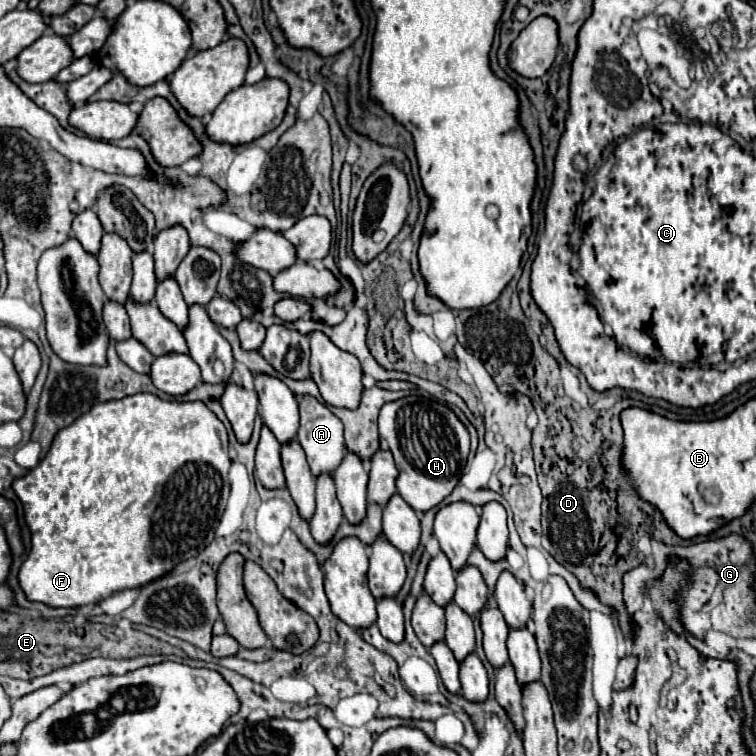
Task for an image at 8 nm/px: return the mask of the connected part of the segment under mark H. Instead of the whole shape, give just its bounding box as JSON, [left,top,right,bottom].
[378,397,470,513]

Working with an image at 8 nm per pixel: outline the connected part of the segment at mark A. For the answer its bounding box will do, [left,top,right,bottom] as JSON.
[298,397,346,477]

